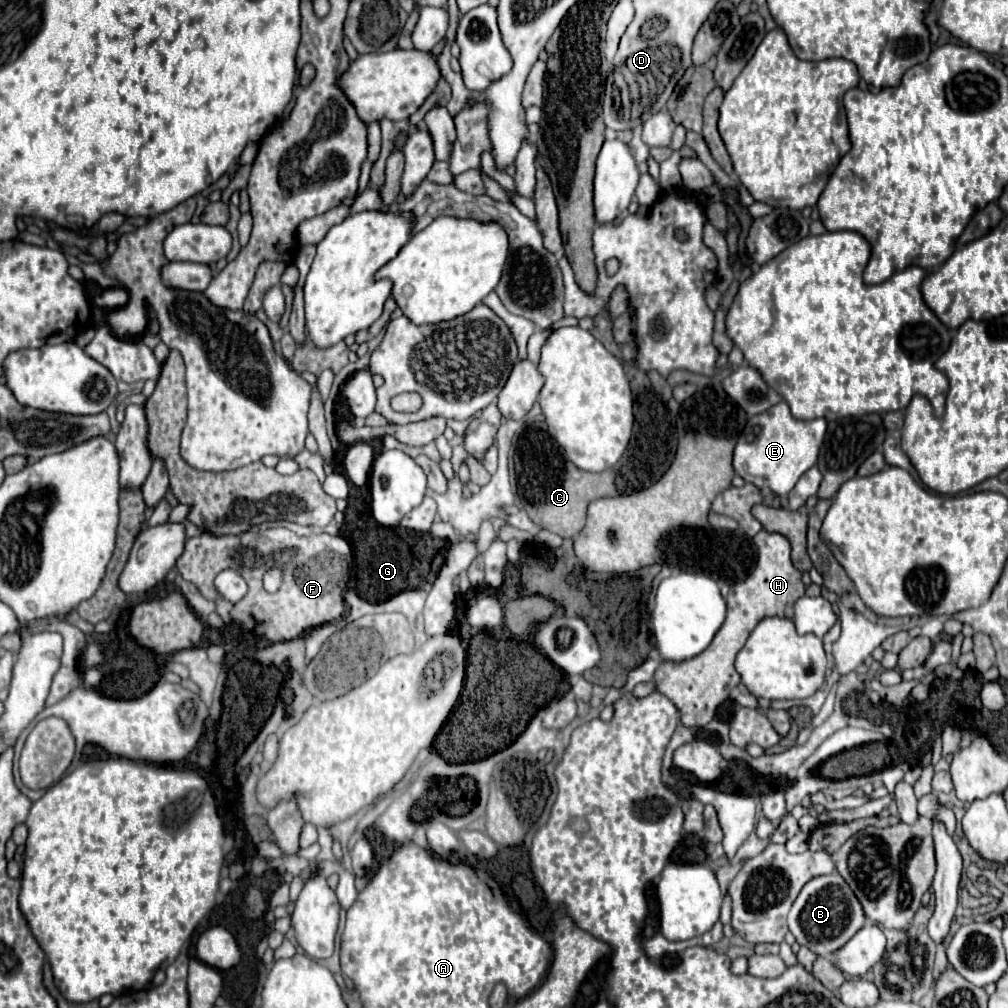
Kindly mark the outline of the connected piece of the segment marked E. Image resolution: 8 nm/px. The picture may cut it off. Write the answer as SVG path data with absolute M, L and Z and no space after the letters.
M778 402L772 406L772 410L766 410L764 414L752 416L742 434L738 436L736 450L734 450L734 470L744 482L750 482L754 486L770 488L776 496L786 496L798 478L816 464L818 450L822 446L826 434L826 420L796 420L792 418L788 404Z

